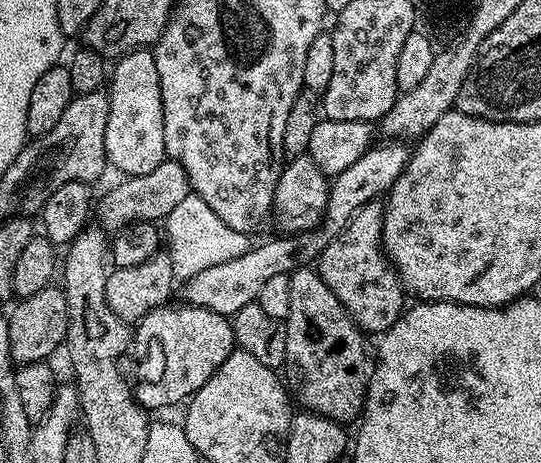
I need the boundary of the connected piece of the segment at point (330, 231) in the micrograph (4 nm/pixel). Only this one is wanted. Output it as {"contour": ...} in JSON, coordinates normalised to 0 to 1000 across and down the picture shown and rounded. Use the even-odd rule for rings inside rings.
{"contour":[[[706,309],[688,317],[651,361],[628,369],[610,391],[610,419],[603,441],[603,460],[595,469],[591,490],[567,495],[562,503],[512,508],[494,529],[477,529],[457,536],[451,551],[425,559],[421,568],[403,568],[384,585],[370,585],[370,594],[342,609],[342,657],[368,659],[373,667],[390,667],[401,676],[431,680],[444,672],[444,663],[475,652],[481,629],[494,603],[508,594],[542,590],[545,581],[562,581],[579,575],[588,553],[599,542],[603,527],[625,510],[662,458],[684,434],[699,434],[725,402],[747,369],[760,335],[756,320],[749,322],[743,309]]]}

